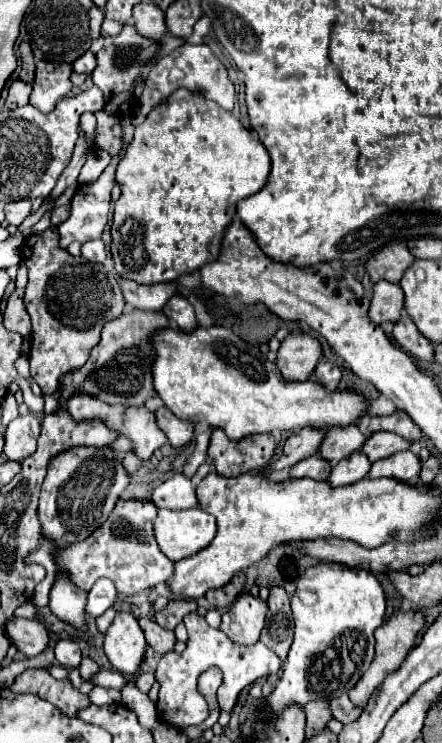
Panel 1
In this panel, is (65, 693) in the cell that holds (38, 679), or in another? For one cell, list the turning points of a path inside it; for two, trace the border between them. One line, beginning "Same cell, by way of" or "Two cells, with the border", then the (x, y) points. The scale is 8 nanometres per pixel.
Same cell, by way of (67, 688)

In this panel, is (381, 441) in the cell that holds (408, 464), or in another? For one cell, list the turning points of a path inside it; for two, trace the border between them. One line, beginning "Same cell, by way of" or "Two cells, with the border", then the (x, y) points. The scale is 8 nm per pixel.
Two cells, with the border (372, 463), (388, 458), (388, 456), (392, 456), (396, 452), (413, 448)

